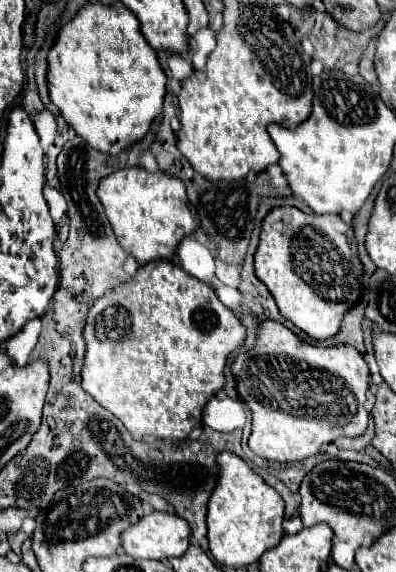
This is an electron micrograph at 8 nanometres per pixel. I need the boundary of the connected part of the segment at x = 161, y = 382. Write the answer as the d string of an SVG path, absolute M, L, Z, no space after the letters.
M156 260L156 262L148 262L144 266L138 268L138 272L124 282L122 286L116 286L114 290L110 290L108 294L100 296L92 308L88 310L86 316L86 326L84 326L84 342L86 342L86 354L84 354L84 366L82 366L82 388L106 410L110 410L126 428L128 432L134 434L136 440L144 440L144 438L156 438L156 440L172 440L172 442L180 442L186 440L194 430L202 428L200 420L202 420L202 406L206 406L206 402L212 398L212 392L220 390L224 386L224 366L228 360L228 354L236 348L240 348L244 344L246 338L246 328L240 324L240 320L232 314L232 310L228 310L214 294L212 286L200 282L198 278L190 276L188 272L184 272L176 262L170 260Z

